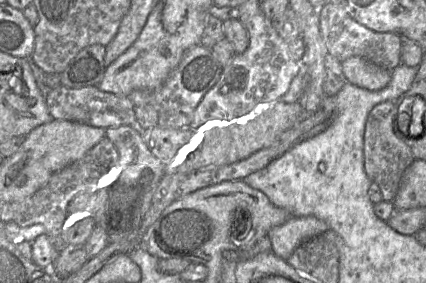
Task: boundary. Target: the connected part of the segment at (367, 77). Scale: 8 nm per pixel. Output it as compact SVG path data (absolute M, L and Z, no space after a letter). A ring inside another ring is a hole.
M350 57L341 64L349 83L370 91L383 89L391 80L390 70L361 57Z

